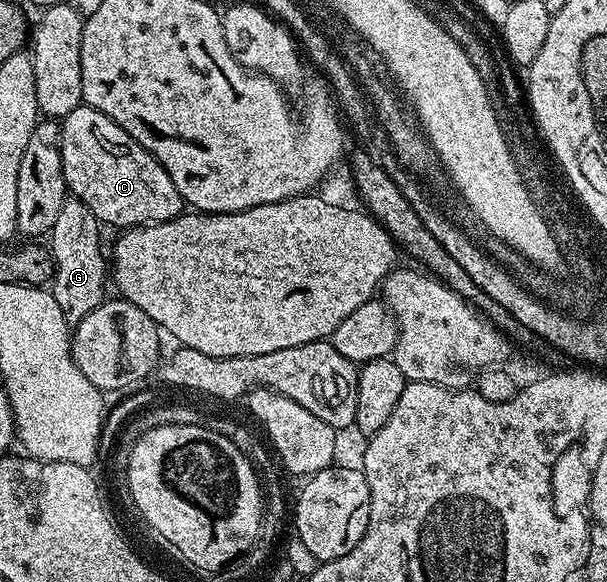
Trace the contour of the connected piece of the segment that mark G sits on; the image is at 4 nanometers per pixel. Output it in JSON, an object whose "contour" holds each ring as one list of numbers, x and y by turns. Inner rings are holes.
{"contour":[[69,196,47,235,47,246,53,255,51,289,70,327,79,325,83,316,95,312,107,298,107,258,101,255,101,230,102,223,97,221,91,208,87,208,83,200]]}

